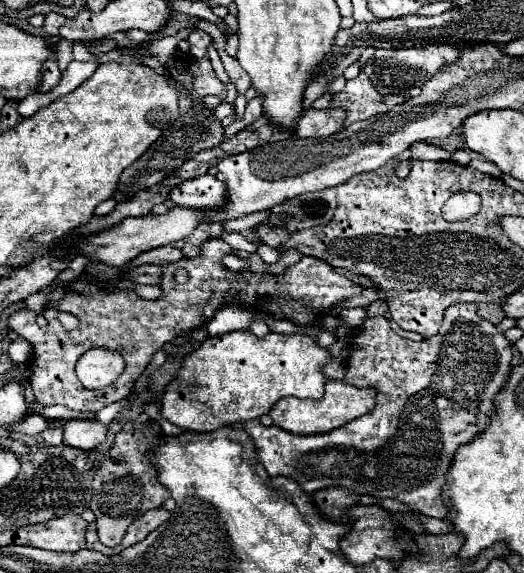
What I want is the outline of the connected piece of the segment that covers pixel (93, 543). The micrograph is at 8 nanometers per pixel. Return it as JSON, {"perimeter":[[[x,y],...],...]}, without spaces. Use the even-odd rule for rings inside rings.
{"perimeter":[[[89,523],[85,539],[87,539],[87,547],[89,547],[89,549],[93,549],[93,551],[101,551],[101,553],[105,553],[105,555],[111,555],[111,548],[101,545],[97,531],[95,531],[95,525],[93,525],[93,523]]]}

